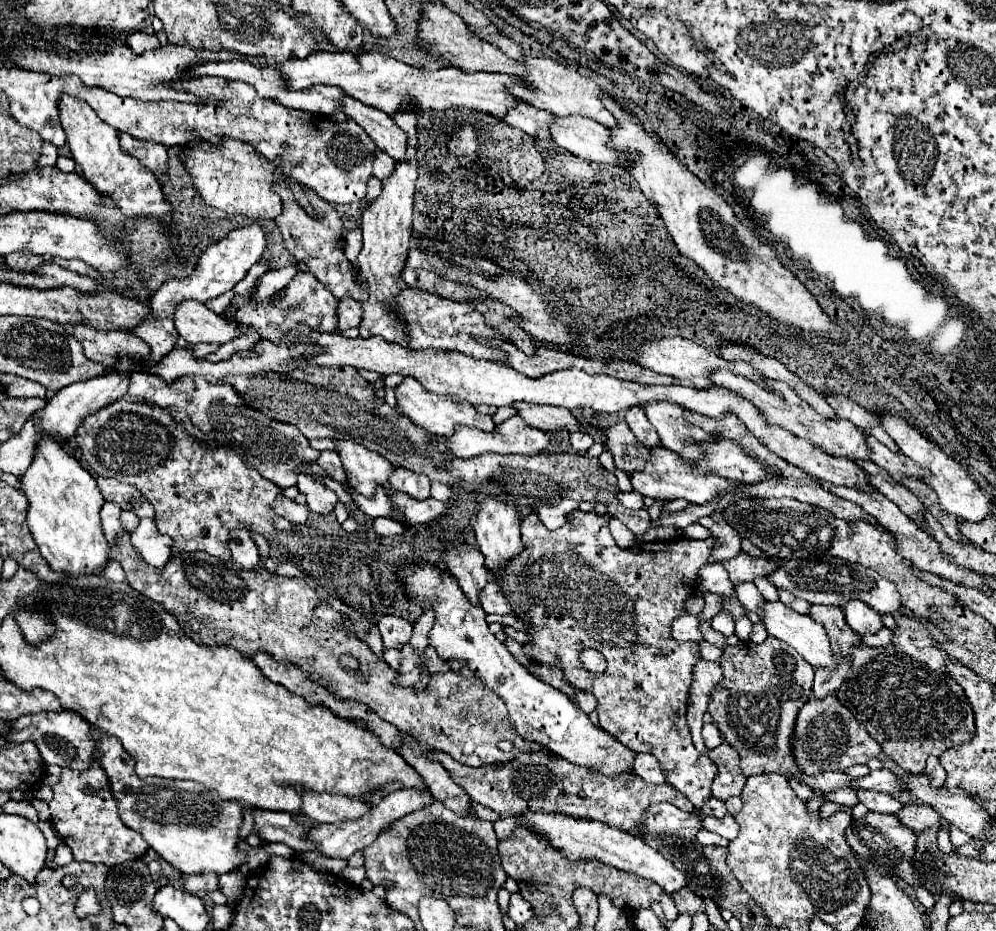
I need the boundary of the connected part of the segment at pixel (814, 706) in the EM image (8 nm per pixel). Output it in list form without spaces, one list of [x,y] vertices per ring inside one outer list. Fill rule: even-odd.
[[[827,695],[823,699],[809,699],[795,719],[795,731],[793,731],[793,755],[795,765],[805,775],[821,775],[827,771],[845,771],[851,765],[867,763],[869,759],[877,757],[881,753],[879,743],[867,735],[867,729],[835,699],[835,695]]]

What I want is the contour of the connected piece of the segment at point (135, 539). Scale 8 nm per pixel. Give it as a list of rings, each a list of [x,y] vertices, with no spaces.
[[[141,519],[139,527],[129,533],[131,545],[141,553],[141,557],[153,565],[163,567],[171,557],[171,539],[161,535],[153,523],[153,519]]]

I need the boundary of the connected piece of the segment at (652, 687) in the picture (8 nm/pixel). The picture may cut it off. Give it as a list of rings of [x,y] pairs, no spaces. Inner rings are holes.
[[[573,511],[567,515],[567,523],[563,527],[549,531],[533,513],[527,515],[521,521],[525,551],[507,565],[507,575],[503,579],[497,579],[497,583],[501,585],[513,607],[521,607],[523,611],[527,611],[527,615],[523,615],[523,619],[531,625],[531,641],[525,645],[527,655],[531,655],[537,663],[547,663],[551,667],[563,669],[567,681],[575,689],[583,689],[589,693],[595,691],[601,729],[605,729],[619,743],[635,753],[645,751],[655,755],[667,775],[667,781],[693,803],[693,813],[701,817],[701,829],[719,833],[721,837],[731,841],[737,837],[739,831],[732,815],[727,813],[722,819],[717,819],[701,813],[703,803],[711,797],[715,763],[711,763],[707,755],[701,755],[695,749],[685,721],[687,701],[695,679],[693,667],[701,661],[699,643],[681,643],[671,637],[671,623],[687,613],[685,603],[689,601],[691,591],[697,585],[697,571],[703,565],[713,563],[711,551],[715,549],[717,539],[711,537],[705,541],[695,541],[687,537],[675,537],[667,541],[653,541],[647,545],[621,549],[609,531],[610,519],[611,515],[597,515],[595,511]],[[585,649],[595,649],[605,657],[607,669],[599,677],[593,677],[593,673],[583,669],[579,655]]]

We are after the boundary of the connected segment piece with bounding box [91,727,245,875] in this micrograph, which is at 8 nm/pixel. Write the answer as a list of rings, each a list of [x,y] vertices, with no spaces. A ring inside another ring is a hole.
[[[91,727],[91,737],[97,743],[95,759],[109,777],[121,821],[141,833],[149,847],[153,847],[169,865],[181,873],[211,871],[221,875],[245,863],[245,855],[235,847],[239,843],[239,827],[243,821],[243,809],[239,803],[223,801],[215,791],[207,791],[193,781],[139,779],[133,757],[115,737],[97,727]]]

